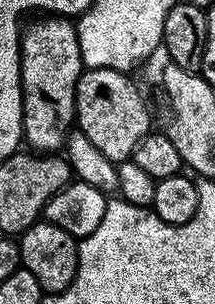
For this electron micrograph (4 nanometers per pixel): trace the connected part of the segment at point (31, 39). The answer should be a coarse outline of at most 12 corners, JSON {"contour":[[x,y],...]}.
{"contour":[[41,16],[21,35],[21,129],[64,147],[83,69],[76,25]]}

